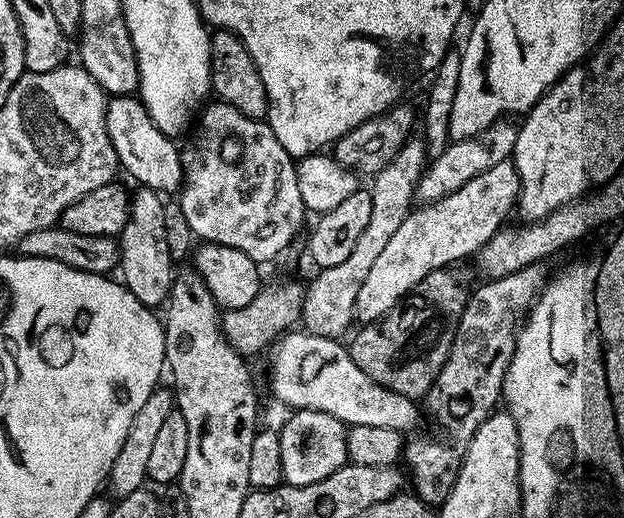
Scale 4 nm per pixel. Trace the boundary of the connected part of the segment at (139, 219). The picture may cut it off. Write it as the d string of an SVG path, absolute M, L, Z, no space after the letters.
M136 187L131 198L129 218L117 237L118 271L123 272L121 283L130 290L133 298L137 298L137 302L152 310L158 309L158 304L159 307L166 305L171 295L173 279L173 261L169 254L169 242L165 238L164 203L164 197L154 192L152 188Z

